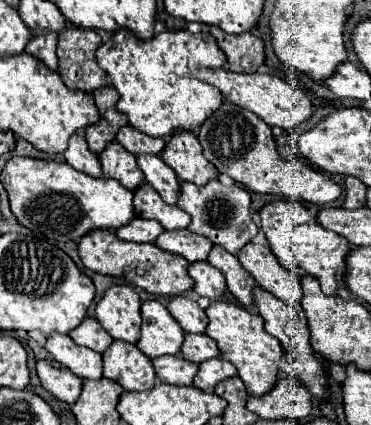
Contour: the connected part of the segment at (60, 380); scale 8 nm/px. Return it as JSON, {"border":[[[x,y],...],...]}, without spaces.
{"border":[[[36,361],[36,371],[40,377],[40,383],[46,391],[50,391],[56,399],[66,401],[66,403],[74,403],[80,395],[80,387],[82,387],[82,379],[78,379],[78,375],[66,371],[66,367],[56,365],[54,361]]]}

